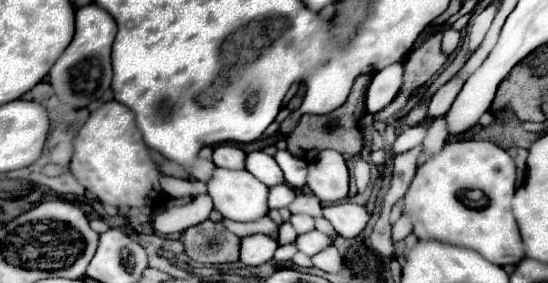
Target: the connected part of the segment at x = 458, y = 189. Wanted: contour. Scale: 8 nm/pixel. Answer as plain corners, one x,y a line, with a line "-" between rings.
450,141
440,153
432,155
424,165
418,167
408,193
402,197
402,213
408,215
412,223
412,233
422,241
442,241
448,245
458,245
474,249
494,265
516,265
524,259
524,245
512,215
516,167
514,159
498,145
490,141

